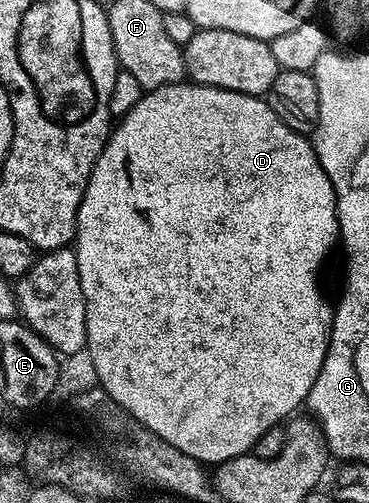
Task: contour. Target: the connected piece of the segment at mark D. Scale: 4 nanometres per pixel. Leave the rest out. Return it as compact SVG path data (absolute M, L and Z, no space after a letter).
M194 83L166 85L160 89L144 92L142 99L112 128L111 135L107 139L107 146L101 151L101 155L89 175L85 195L81 199L81 207L77 211L73 248L77 259L77 275L81 279L81 291L85 295L85 303L87 304L85 307L85 327L87 328L85 350L92 359L98 384L122 409L129 411L129 415L133 415L133 419L141 422L146 429L153 431L161 439L165 439L165 443L173 443L173 447L185 451L185 455L189 455L201 463L232 461L234 457L244 456L254 446L255 441L261 439L261 435L265 435L265 431L274 429L280 423L286 422L298 410L295 408L306 402L313 383L317 383L317 375L325 363L333 320L332 302L327 302L323 298L322 291L319 290L319 268L322 267L327 252L334 245L336 248L339 240L339 215L335 212L335 188L329 175L325 175L325 171L317 159L314 144L304 134L285 127L285 123L281 123L281 119L277 119L277 115L268 107L263 97L250 97L237 91Z

